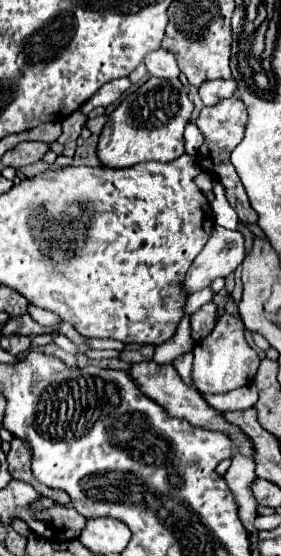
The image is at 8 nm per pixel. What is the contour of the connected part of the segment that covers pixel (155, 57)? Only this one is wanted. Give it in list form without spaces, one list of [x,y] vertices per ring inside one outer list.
[[[165,49],[151,51],[151,53],[145,57],[145,65],[147,65],[149,75],[153,75],[153,77],[163,77],[163,79],[179,77],[177,61],[175,61],[175,57],[173,57],[169,51],[165,51]]]

